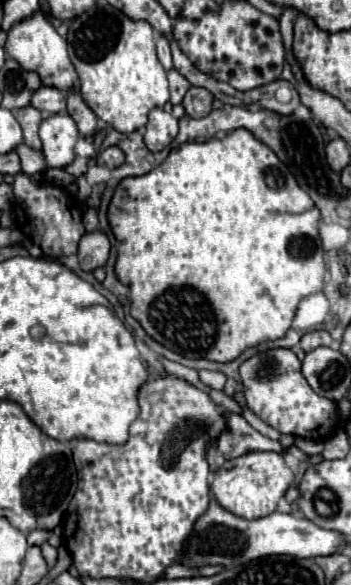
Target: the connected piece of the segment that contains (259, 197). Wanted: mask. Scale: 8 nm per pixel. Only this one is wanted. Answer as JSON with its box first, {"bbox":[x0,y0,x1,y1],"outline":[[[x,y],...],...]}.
{"bbox":[108,129,326,363],"outline":[[[236,129],[228,133],[224,139],[210,139],[206,143],[192,141],[192,143],[180,145],[178,149],[172,149],[170,155],[164,159],[164,163],[152,169],[150,173],[122,179],[108,207],[108,223],[112,227],[112,233],[118,245],[116,275],[124,285],[130,287],[130,315],[142,325],[142,329],[154,341],[188,359],[208,359],[218,363],[230,363],[250,347],[258,347],[264,341],[282,339],[292,325],[298,303],[304,297],[322,291],[324,287],[324,273],[326,273],[324,249],[318,237],[320,211],[314,207],[308,193],[298,187],[294,175],[274,155],[274,151],[264,143],[260,143],[246,129]]]}

